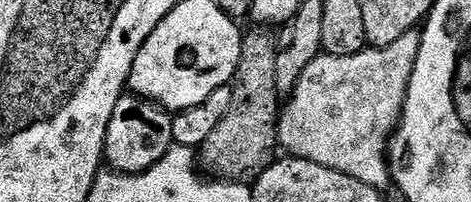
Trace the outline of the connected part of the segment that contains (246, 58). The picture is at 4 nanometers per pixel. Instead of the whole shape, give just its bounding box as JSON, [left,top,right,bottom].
[197,30,281,185]

